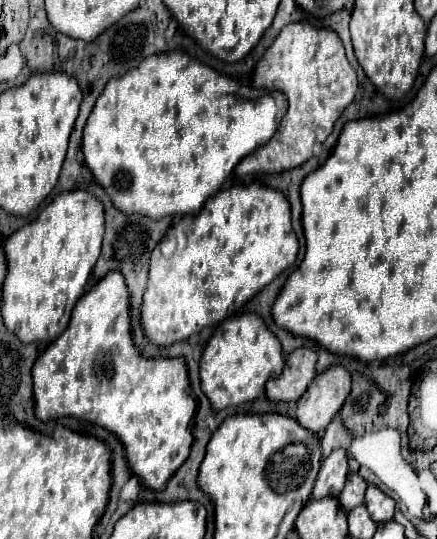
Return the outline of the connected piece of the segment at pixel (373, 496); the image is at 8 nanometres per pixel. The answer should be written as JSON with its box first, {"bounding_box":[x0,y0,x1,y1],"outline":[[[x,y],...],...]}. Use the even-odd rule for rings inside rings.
{"bounding_box":[366,485,396,523],"outline":[[[368,485],[368,489],[366,489],[366,509],[376,523],[390,521],[392,515],[394,515],[394,507],[396,507],[396,503],[390,495],[386,495],[376,485]]]}

